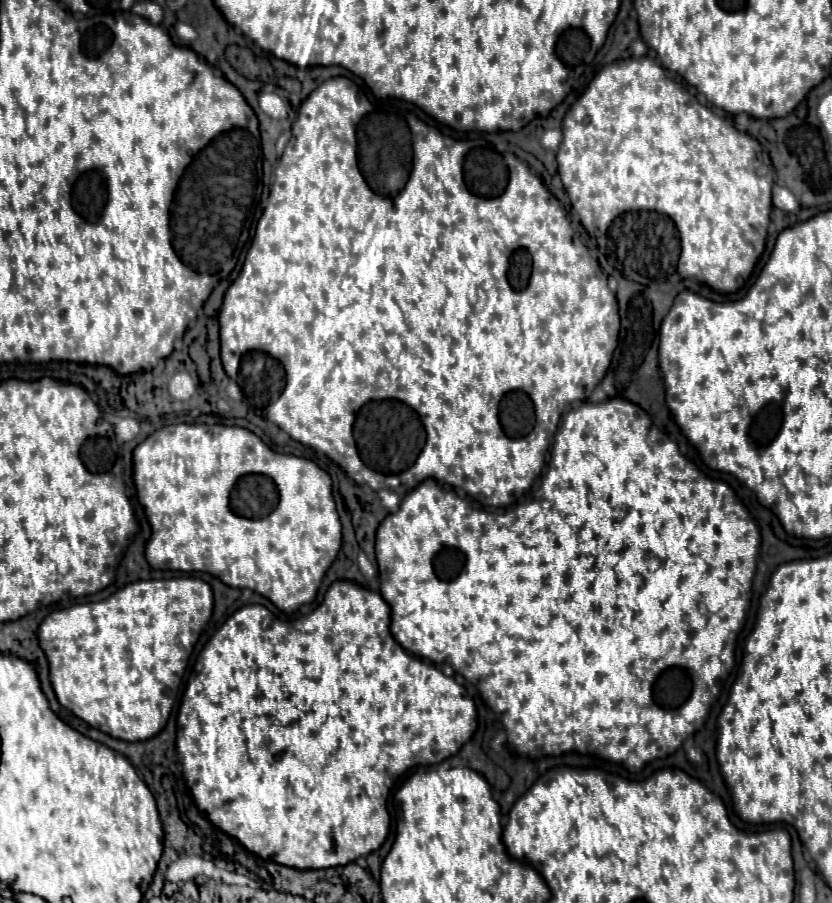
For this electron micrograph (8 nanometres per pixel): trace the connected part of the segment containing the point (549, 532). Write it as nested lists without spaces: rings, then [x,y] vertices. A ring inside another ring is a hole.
[[[606,398],[598,404],[594,402],[584,402],[578,408],[572,408],[564,414],[562,418],[562,426],[554,436],[554,444],[552,444],[552,452],[550,452],[550,462],[548,466],[540,472],[540,482],[534,490],[530,490],[528,500],[514,504],[512,510],[506,510],[502,514],[498,512],[488,512],[484,508],[476,508],[470,500],[456,496],[456,492],[452,490],[444,490],[436,480],[424,480],[418,488],[414,488],[412,492],[406,494],[402,500],[402,506],[398,512],[394,512],[392,516],[386,516],[384,522],[378,528],[376,534],[376,560],[378,560],[378,570],[380,570],[380,580],[382,580],[382,596],[384,600],[390,604],[392,608],[392,634],[394,638],[400,642],[400,646],[404,650],[408,650],[414,656],[424,656],[436,664],[440,662],[448,662],[456,672],[460,672],[468,682],[472,682],[482,698],[486,700],[486,704],[500,714],[500,722],[506,726],[508,730],[508,742],[514,748],[514,752],[520,754],[528,754],[530,758],[542,758],[546,756],[558,756],[570,750],[582,752],[582,754],[596,754],[598,758],[604,760],[612,760],[612,762],[620,762],[624,764],[628,770],[640,770],[646,762],[652,762],[656,758],[666,758],[668,754],[672,754],[674,750],[680,748],[680,744],[688,738],[688,734],[692,734],[696,728],[700,728],[704,724],[704,718],[712,706],[712,702],[718,698],[720,694],[720,680],[724,676],[728,676],[728,672],[734,666],[734,646],[736,646],[736,636],[738,630],[744,624],[746,618],[746,610],[750,604],[750,594],[752,594],[752,576],[756,570],[756,554],[760,548],[760,530],[756,526],[756,522],[750,518],[748,510],[742,506],[742,502],[736,498],[734,490],[722,482],[722,480],[712,480],[706,474],[702,474],[702,470],[690,462],[688,458],[684,458],[678,450],[678,444],[674,440],[668,438],[666,432],[658,430],[654,426],[654,422],[650,420],[650,416],[636,404],[632,404],[630,400],[624,398]],[[520,702],[528,702],[528,732],[520,732],[520,724],[516,724],[516,716],[520,716]]]

